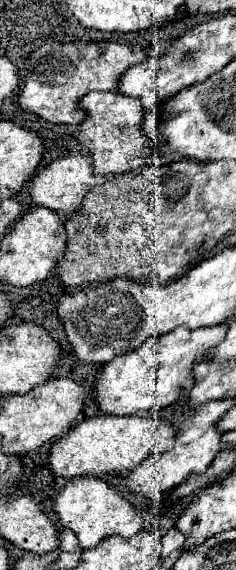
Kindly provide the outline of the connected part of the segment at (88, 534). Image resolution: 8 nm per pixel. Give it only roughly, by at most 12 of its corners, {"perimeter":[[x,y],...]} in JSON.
{"perimeter":[[98,477],[68,483],[58,521],[82,549],[108,535],[134,537],[144,517]]}

